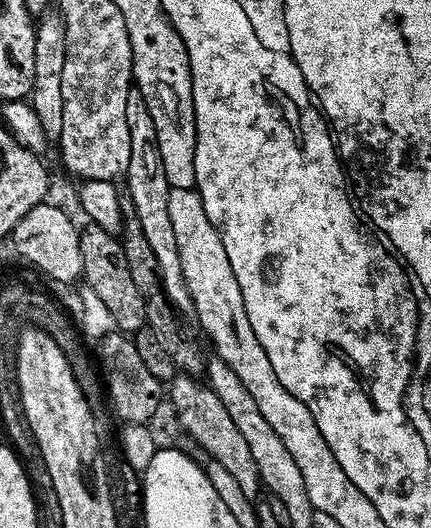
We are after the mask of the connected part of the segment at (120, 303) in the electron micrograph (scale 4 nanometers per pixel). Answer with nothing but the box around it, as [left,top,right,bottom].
[80,223,148,335]

